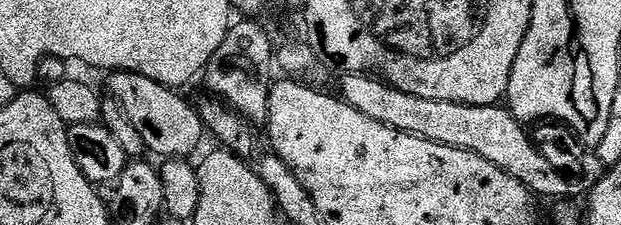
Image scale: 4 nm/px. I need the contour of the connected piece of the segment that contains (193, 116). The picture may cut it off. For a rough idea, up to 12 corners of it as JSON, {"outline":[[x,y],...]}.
{"outline":[[112,72],[110,96],[159,159],[205,138],[199,110],[172,86]]}

